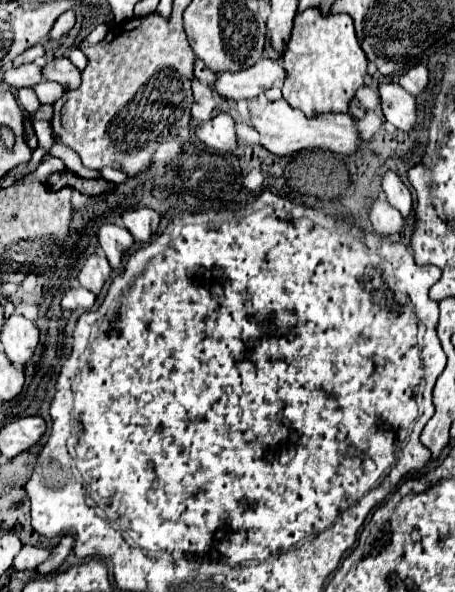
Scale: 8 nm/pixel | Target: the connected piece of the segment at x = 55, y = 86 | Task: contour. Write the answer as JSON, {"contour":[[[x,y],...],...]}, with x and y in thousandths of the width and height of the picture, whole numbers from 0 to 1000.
{"contour":[[[95,133],[90,140],[81,140],[81,144],[77,144],[77,150],[73,150],[73,154],[81,157],[81,164],[86,164],[90,176],[116,176],[125,167],[134,167],[134,164],[138,164],[143,147],[138,147],[134,140],[99,137],[99,133]]]}

